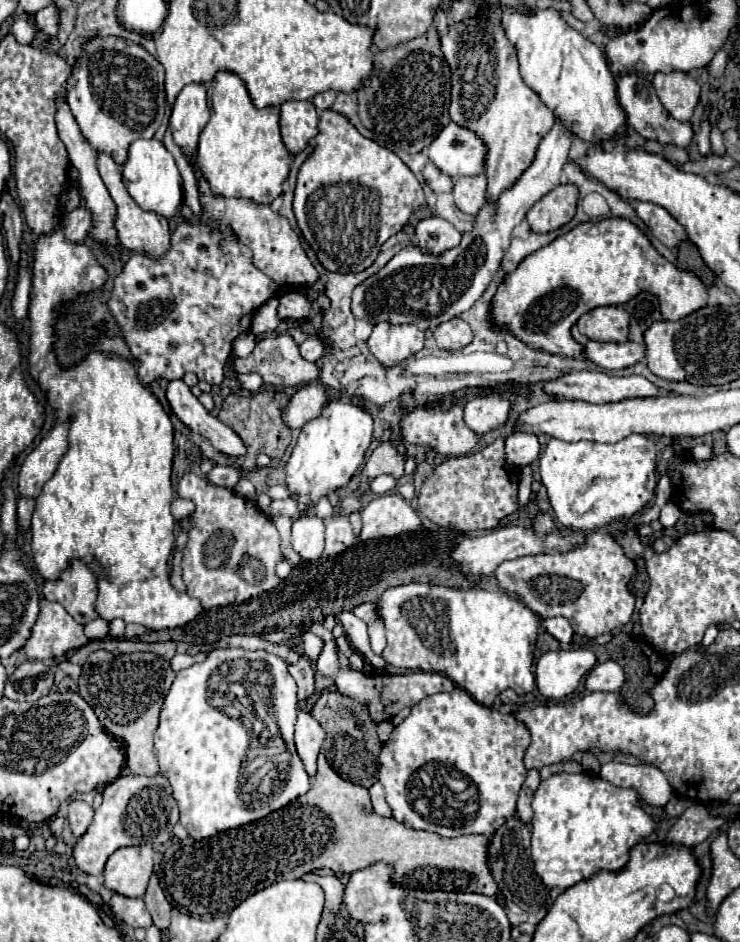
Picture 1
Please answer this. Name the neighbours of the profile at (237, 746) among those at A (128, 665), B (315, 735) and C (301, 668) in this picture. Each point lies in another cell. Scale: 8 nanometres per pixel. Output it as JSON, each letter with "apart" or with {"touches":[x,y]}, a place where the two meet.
{"A":{"touches":[158,723]},"B":{"touches":[296,749]},"C":{"touches":[294,680]}}

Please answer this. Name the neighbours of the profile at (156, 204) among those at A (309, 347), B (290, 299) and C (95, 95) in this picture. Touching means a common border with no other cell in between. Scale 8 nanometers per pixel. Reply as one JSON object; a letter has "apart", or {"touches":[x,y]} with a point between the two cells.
{"A":"apart","B":"apart","C":{"touches":[130,145]}}

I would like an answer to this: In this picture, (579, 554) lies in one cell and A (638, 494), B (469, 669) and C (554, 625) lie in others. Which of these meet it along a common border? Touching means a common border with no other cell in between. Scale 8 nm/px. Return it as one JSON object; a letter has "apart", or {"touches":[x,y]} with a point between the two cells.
{"A":{"touches":[597,529]},"B":{"touches":[523,603]},"C":{"touches":[562,616]}}

